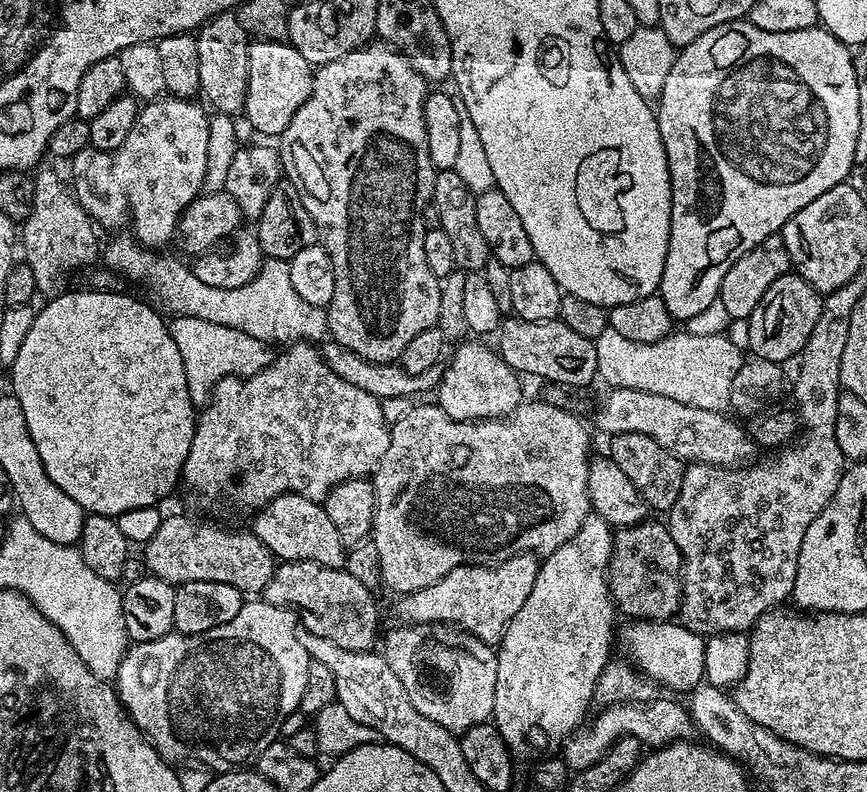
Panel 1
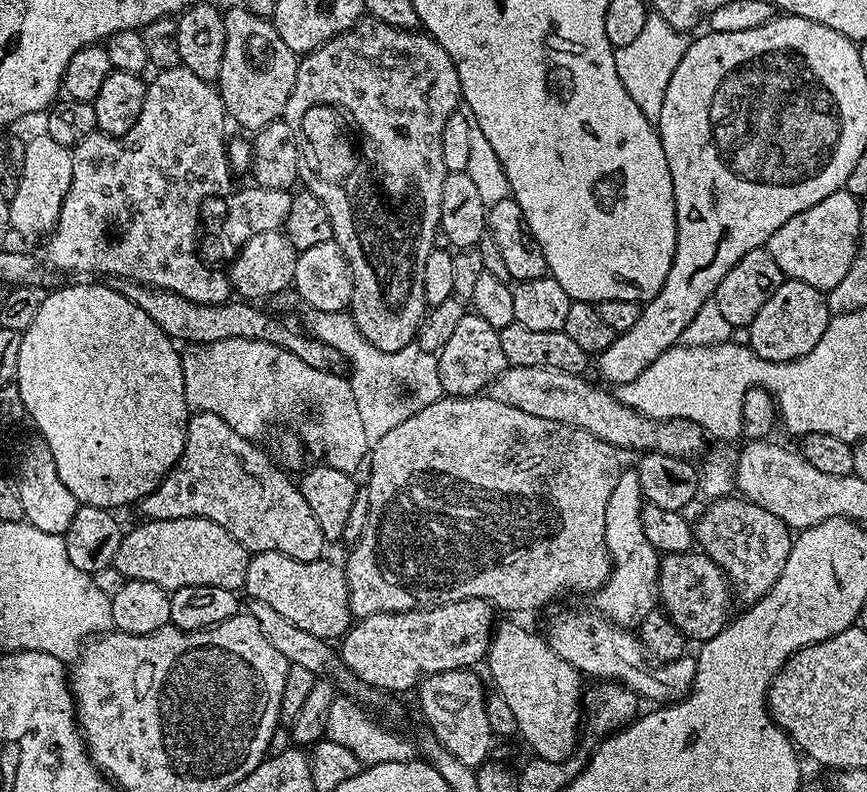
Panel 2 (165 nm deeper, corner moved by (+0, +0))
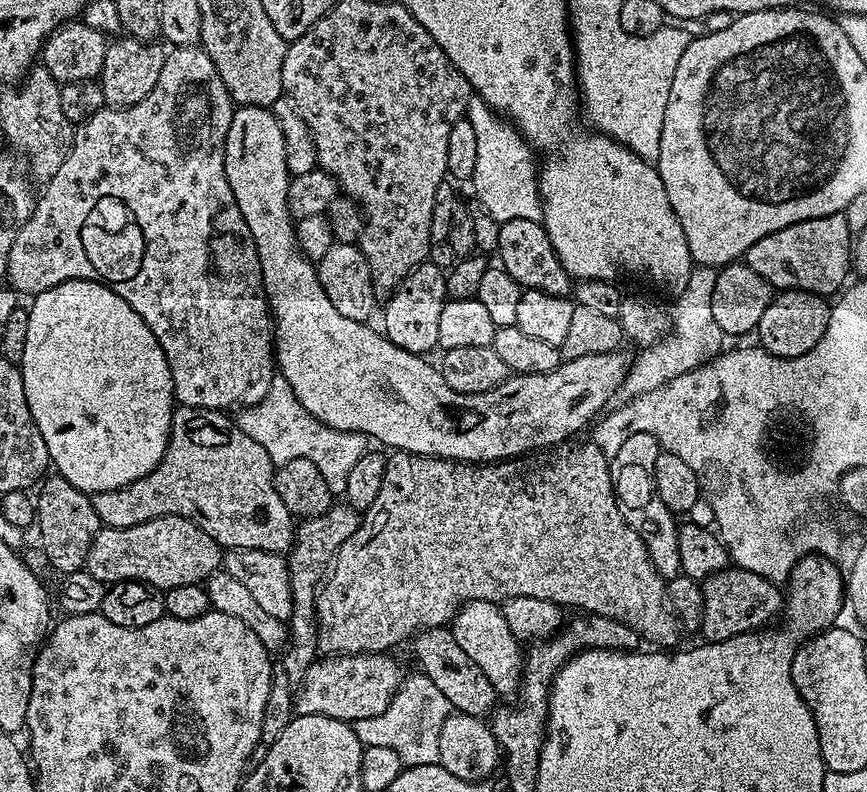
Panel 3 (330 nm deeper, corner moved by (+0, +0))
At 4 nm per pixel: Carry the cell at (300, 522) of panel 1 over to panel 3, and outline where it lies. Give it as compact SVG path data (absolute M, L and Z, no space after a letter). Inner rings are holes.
M177 407L172 414L172 433L162 462L158 462L146 478L138 478L138 482L130 482L130 486L92 496L94 514L98 514L101 525L105 528L125 528L163 516L185 516L206 530L206 534L210 534L210 538L217 540L225 550L249 548L281 554L291 552L298 524L292 512L286 510L286 502L278 498L276 473L270 454L266 454L266 450L262 450L262 446L258 446L258 442L254 442L254 438L250 438L250 434L243 432L239 423L228 416L231 415L215 408Z

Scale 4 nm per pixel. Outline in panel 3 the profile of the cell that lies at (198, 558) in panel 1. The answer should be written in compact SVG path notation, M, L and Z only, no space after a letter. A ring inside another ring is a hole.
M163 516L138 526L125 528L101 527L90 542L84 568L106 586L121 584L123 580L137 580L161 590L174 586L204 584L215 572L221 571L225 549L206 530L202 530L185 516Z

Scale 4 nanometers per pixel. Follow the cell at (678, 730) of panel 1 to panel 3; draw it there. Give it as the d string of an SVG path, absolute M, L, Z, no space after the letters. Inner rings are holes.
M470 600L461 605L453 616L450 627L455 642L481 667L497 695L502 698L513 697L519 691L520 677L523 676L524 652L521 643L508 627L499 605L491 600Z

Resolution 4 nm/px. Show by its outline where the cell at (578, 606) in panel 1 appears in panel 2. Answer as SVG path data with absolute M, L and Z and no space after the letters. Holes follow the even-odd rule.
M634 470L621 471L618 482L610 494L610 502L606 506L606 546L608 553L612 555L612 572L608 576L601 588L595 593L595 607L604 616L612 620L613 623L620 625L624 629L635 629L646 618L646 614L654 611L658 604L658 578L660 577L660 558L661 553L646 538L642 530L642 514L646 501L644 491L640 489L638 474Z

